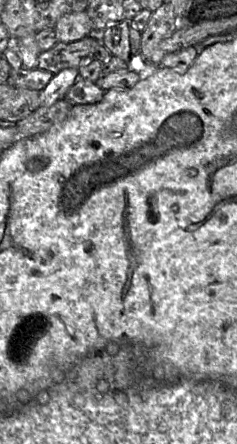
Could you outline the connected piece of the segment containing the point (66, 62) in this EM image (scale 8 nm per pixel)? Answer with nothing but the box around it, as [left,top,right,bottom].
[36,34,100,75]

